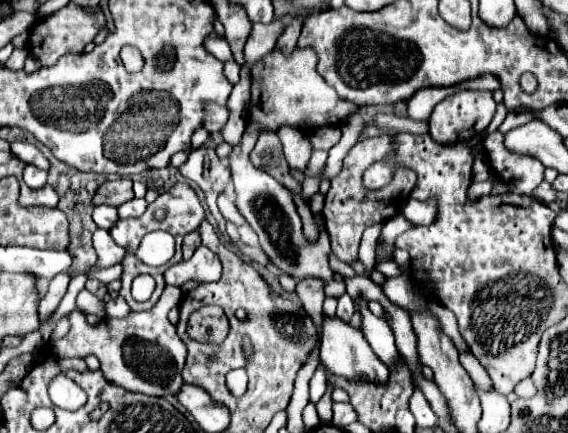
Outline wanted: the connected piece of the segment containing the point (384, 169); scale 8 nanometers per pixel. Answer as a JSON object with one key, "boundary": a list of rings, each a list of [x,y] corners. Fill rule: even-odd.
{"boundary":[[[385,160],[385,162],[377,162],[377,164],[373,164],[371,166],[371,170],[367,170],[365,172],[365,186],[367,188],[371,188],[371,190],[375,190],[375,188],[379,188],[379,186],[385,186],[391,181],[391,174],[393,174],[393,170],[391,170],[393,166],[389,166],[389,160]]]}

